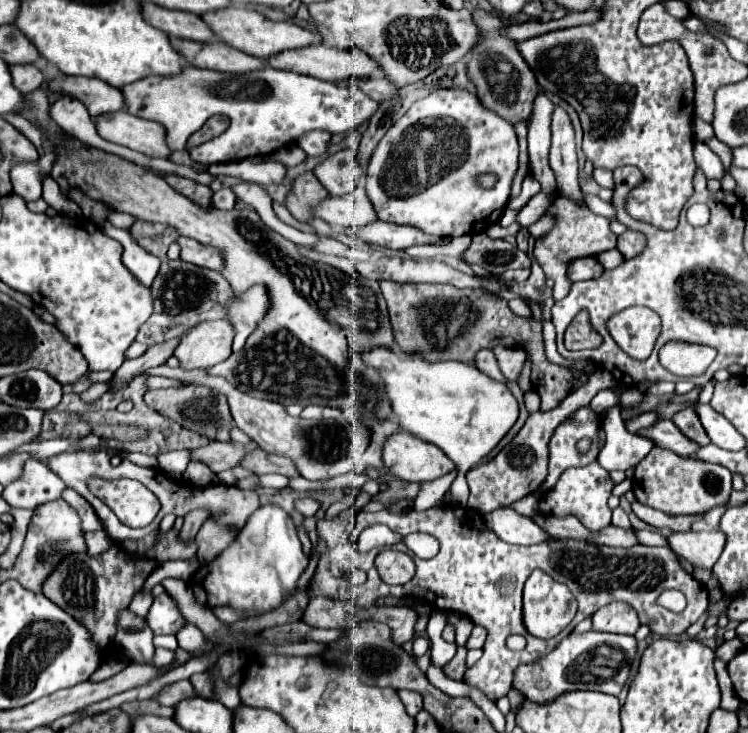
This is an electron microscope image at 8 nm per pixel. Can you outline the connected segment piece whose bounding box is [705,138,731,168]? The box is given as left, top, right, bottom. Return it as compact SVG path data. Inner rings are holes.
M711 138L711 140L707 140L705 144L723 160L723 164L725 164L727 168L731 168L731 146L727 146L725 142L721 142L721 140L717 140L717 138Z

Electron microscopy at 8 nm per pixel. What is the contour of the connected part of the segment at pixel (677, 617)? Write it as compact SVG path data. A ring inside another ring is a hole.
M453 504L445 508L429 508L423 512L411 510L407 514L391 514L387 510L379 510L379 512L361 510L357 514L359 530L371 524L387 524L393 532L399 532L401 536L407 536L411 532L427 532L439 540L441 550L437 556L429 560L413 556L417 572L415 572L415 578L403 586L387 586L379 580L377 568L375 568L375 556L381 552L381 548L373 548L365 556L359 552L345 552L345 554L327 552L321 556L321 562L315 570L309 598L327 596L331 600L353 602L359 608L371 608L371 606L377 606L379 598L387 598L387 596L407 598L407 596L421 594L427 600L427 604L431 604L433 608L439 606L439 610L443 612L455 610L455 612L467 614L475 624L481 624L487 630L487 640L483 646L481 660L465 672L463 680L479 686L491 700L497 700L509 692L519 664L537 662L539 658L543 658L543 654L549 654L563 640L563 636L570 634L581 620L591 618L599 608L611 602L625 602L633 606L635 612L639 614L641 624L647 624L651 632L659 636L683 634L691 624L695 624L703 616L709 602L709 594L705 586L699 584L691 574L687 574L679 566L675 554L669 548L653 548L643 544L637 544L633 548L609 548L609 546L595 546L595 544L577 542L577 540L551 540L537 546L511 545L497 538L497 534L485 526L479 514L475 514L469 508L461 508ZM353 568L359 568L367 574L367 582L359 586L359 592L355 592L343 578L343 574ZM535 568L543 570L557 582L567 584L569 590L573 590L573 594L577 594L577 600L579 600L579 612L575 620L572 620L559 636L551 640L537 640L523 626L521 590L531 570ZM667 588L677 588L687 596L687 610L675 614L655 604L657 596ZM511 634L525 636L527 648L521 652L511 652L505 646L505 640Z

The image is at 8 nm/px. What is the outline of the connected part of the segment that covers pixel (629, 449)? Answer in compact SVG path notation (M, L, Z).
M617 406L607 408L603 412L601 426L605 430L605 446L601 448L597 462L609 472L637 466L655 446L651 438L643 438L639 434L627 432Z

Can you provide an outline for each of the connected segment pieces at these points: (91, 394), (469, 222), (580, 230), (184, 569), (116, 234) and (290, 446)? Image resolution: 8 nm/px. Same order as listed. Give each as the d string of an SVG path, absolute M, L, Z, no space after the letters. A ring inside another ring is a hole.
M111 379L103 382L103 384L91 384L85 392L79 394L79 398L81 398L83 402L93 402L93 400L97 400L101 394L105 394L105 392L108 391L109 382L111 382Z
M447 88L431 92L427 98L417 100L383 136L367 166L367 196L371 198L377 214L385 222L419 226L429 234L461 236L487 230L499 222L509 200L511 180L517 170L519 144L511 122L483 108L475 92L463 88ZM493 172L499 176L493 190L477 186L475 176Z
M557 194L553 206L547 212L557 216L557 224L547 236L543 236L543 238L539 238L535 242L533 252L535 252L535 260L543 268L545 276L555 282L555 286L553 286L555 300L561 300L561 298L565 298L569 294L569 288L571 288L571 282L565 276L567 262L571 262L571 258L591 256L591 254L599 254L603 250L615 248L617 246L617 236L611 232L607 218L593 214L589 208L579 208L575 202L563 198L561 194Z
M167 560L167 562L163 562L161 566L157 566L153 572L151 572L151 576L145 580L145 584L143 584L143 592L151 592L151 588L155 586L155 584L159 584L163 578L167 578L167 576L175 576L175 578L181 578L181 580L189 580L193 574L195 574L195 570L197 570L197 566L195 566L195 562L191 560Z
M103 220L99 224L99 228L109 236L109 238L115 238L121 242L123 246L123 264L127 266L127 270L135 276L135 280L139 280L141 286L151 286L153 278L157 276L159 272L159 258L149 254L147 250L143 250L129 234L127 230L121 230L121 228L115 228L109 220Z
M166 364L150 368L144 374L150 376L163 376L179 380L179 382L191 382L191 384L203 384L215 392L223 392L227 398L227 404L231 408L231 416L235 424L251 438L255 440L261 450L269 454L281 454L293 458L299 474L307 480L327 480L339 474L357 472L365 474L365 464L361 462L361 454L367 450L371 442L371 428L363 422L347 424L347 422L335 422L335 420L305 420L305 418L293 418L285 412L285 408L279 402L271 400L259 400L253 398L233 386L225 378L217 378L207 374L205 370L183 370L183 368L170 368Z

